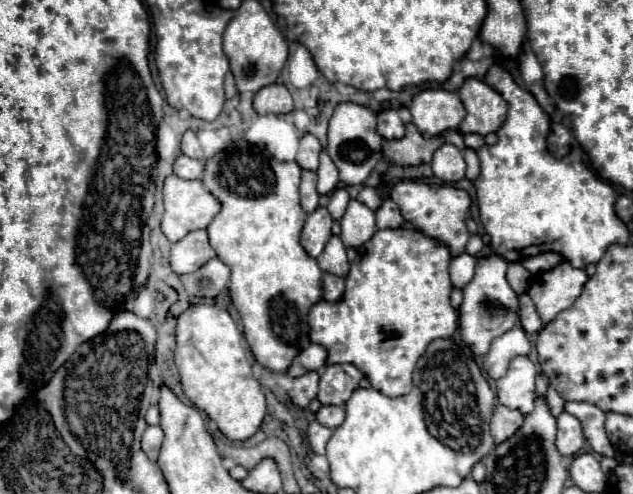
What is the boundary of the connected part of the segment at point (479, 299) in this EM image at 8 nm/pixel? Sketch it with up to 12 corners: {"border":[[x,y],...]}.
{"border":[[480,258],[462,290],[460,334],[474,354],[518,322],[508,262]]}

